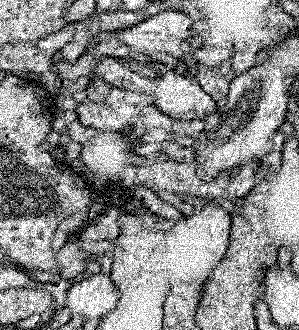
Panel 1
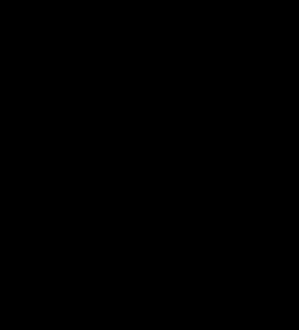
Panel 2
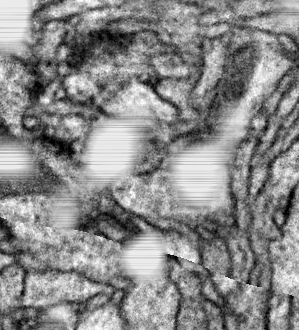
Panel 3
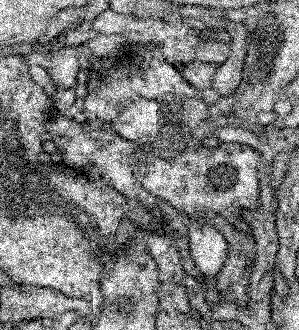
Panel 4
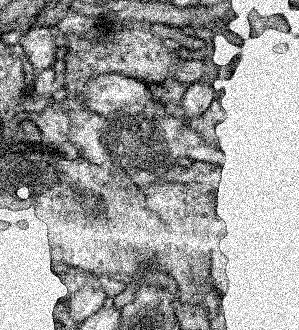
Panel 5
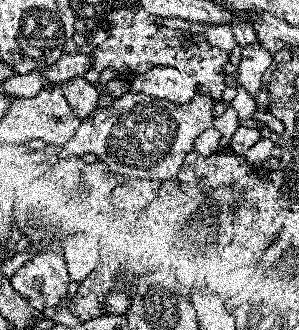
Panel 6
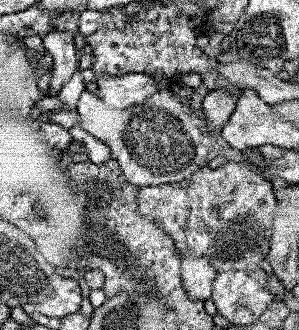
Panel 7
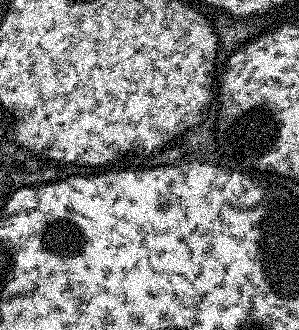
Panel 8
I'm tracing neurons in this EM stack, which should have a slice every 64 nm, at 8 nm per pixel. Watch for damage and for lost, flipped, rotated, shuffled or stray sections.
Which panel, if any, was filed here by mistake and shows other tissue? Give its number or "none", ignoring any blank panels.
8

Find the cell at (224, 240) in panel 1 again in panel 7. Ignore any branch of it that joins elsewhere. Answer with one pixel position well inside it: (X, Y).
(196, 274)

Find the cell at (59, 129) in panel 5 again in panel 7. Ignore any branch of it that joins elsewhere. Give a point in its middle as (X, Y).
(65, 118)

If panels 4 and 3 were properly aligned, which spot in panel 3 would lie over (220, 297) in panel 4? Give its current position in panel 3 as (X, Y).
(239, 321)

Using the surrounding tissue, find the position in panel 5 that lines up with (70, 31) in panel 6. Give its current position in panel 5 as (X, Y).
(206, 37)

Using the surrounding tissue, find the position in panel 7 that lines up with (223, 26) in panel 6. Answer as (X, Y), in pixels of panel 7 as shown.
(92, 10)

